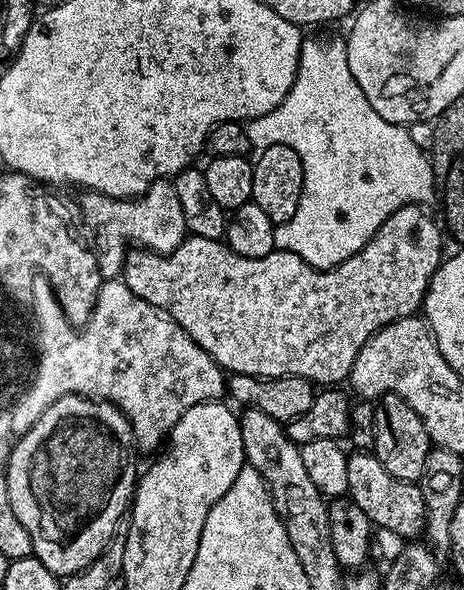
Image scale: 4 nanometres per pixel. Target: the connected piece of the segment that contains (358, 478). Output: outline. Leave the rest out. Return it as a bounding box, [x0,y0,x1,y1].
[346,450,426,542]

